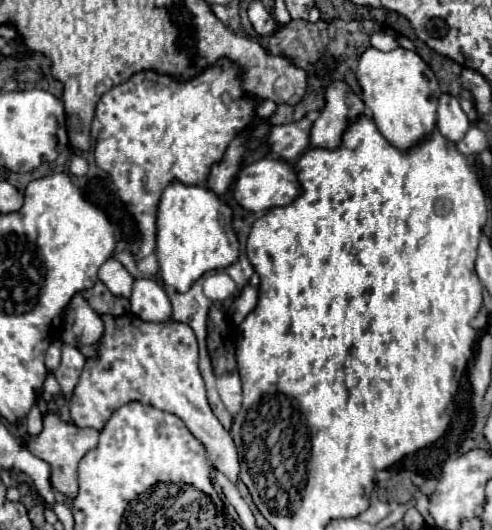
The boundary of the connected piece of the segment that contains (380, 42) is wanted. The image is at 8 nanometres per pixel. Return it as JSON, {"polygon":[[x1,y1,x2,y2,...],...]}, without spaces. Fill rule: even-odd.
{"polygon":[[372,34,372,38,370,38,370,44,374,46,374,48,378,48,378,50,394,50,394,48,400,48,400,44,396,42,396,38,394,36,390,36,390,34]]}

